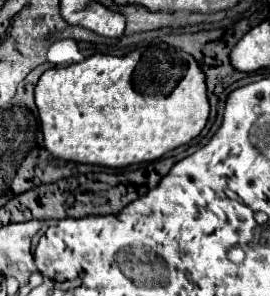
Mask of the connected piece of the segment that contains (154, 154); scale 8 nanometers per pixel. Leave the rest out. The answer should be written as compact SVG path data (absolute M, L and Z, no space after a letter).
M167 43L137 49L125 59L93 55L69 67L47 69L35 87L35 103L39 109L45 147L51 155L65 161L105 167L127 167L161 159L165 153L199 137L211 111L201 63L187 51Z

